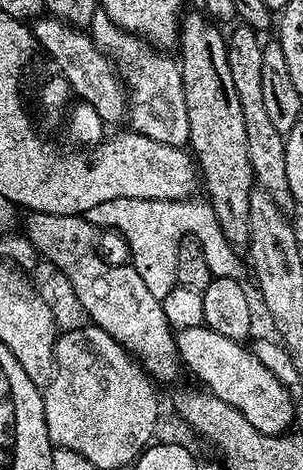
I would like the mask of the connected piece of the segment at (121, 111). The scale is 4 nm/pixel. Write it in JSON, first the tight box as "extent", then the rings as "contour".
{"extent":[33,16,127,124],"contour":[[[42,16],[33,23],[35,43],[58,65],[57,73],[66,79],[71,91],[81,101],[94,108],[106,124],[118,122],[127,117],[126,91],[118,75],[114,73],[114,65],[98,51],[89,33],[73,26],[67,26],[59,18]]]}

